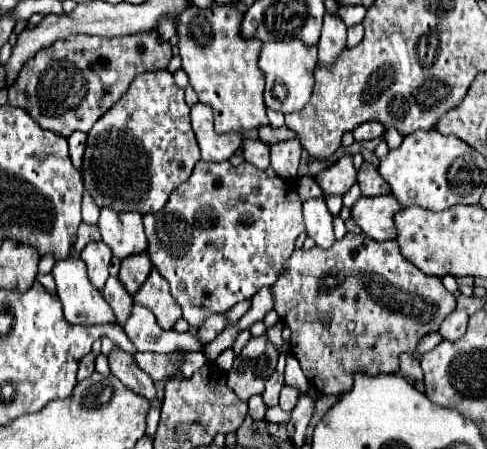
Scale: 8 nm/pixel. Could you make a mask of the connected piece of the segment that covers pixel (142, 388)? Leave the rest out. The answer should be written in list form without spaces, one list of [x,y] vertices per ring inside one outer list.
[[[114,347],[112,353],[108,355],[108,361],[110,361],[112,375],[116,375],[128,389],[136,391],[138,395],[144,395],[150,401],[156,397],[152,379],[148,375],[144,375],[144,371],[140,371],[132,353],[128,353],[120,347]]]

